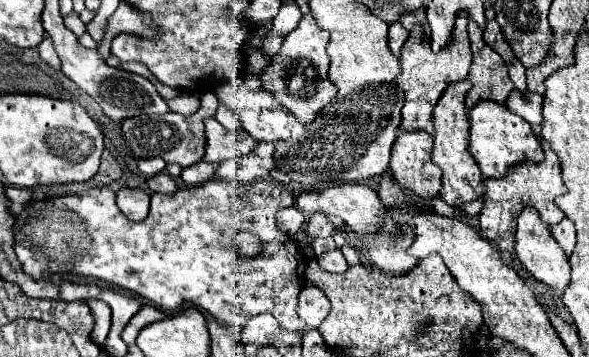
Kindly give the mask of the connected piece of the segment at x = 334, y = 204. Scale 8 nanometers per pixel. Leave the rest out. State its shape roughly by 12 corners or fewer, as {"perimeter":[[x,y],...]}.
{"perimeter":[[347,182],[305,190],[305,214],[343,218],[357,236],[381,228],[375,190]]}

